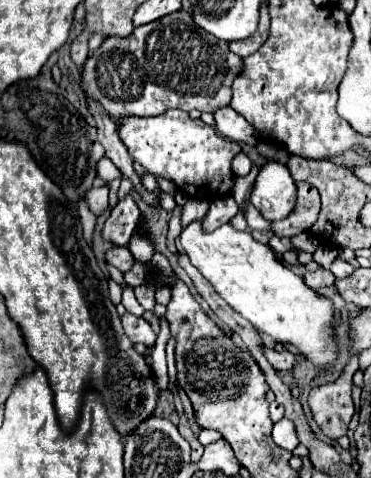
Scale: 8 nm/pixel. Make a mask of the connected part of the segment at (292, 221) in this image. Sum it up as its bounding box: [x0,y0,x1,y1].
[270,182,320,236]

